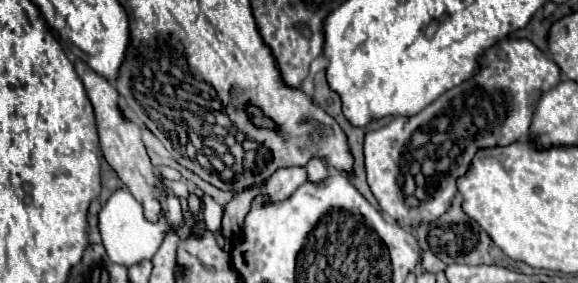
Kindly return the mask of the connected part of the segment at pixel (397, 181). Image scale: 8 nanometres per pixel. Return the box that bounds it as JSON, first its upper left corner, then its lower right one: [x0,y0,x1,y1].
[364,39,560,229]

